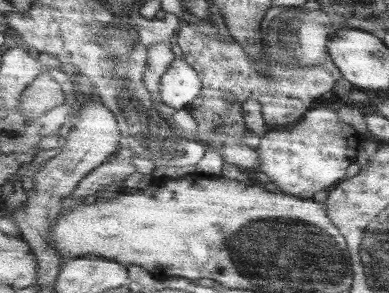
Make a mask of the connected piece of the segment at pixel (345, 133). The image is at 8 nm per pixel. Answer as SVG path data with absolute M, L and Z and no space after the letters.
M338 106L314 108L298 126L290 130L272 130L262 138L262 146L258 148L262 160L260 174L282 192L310 200L316 192L346 178L348 168L356 162L358 146L358 130L340 120Z

